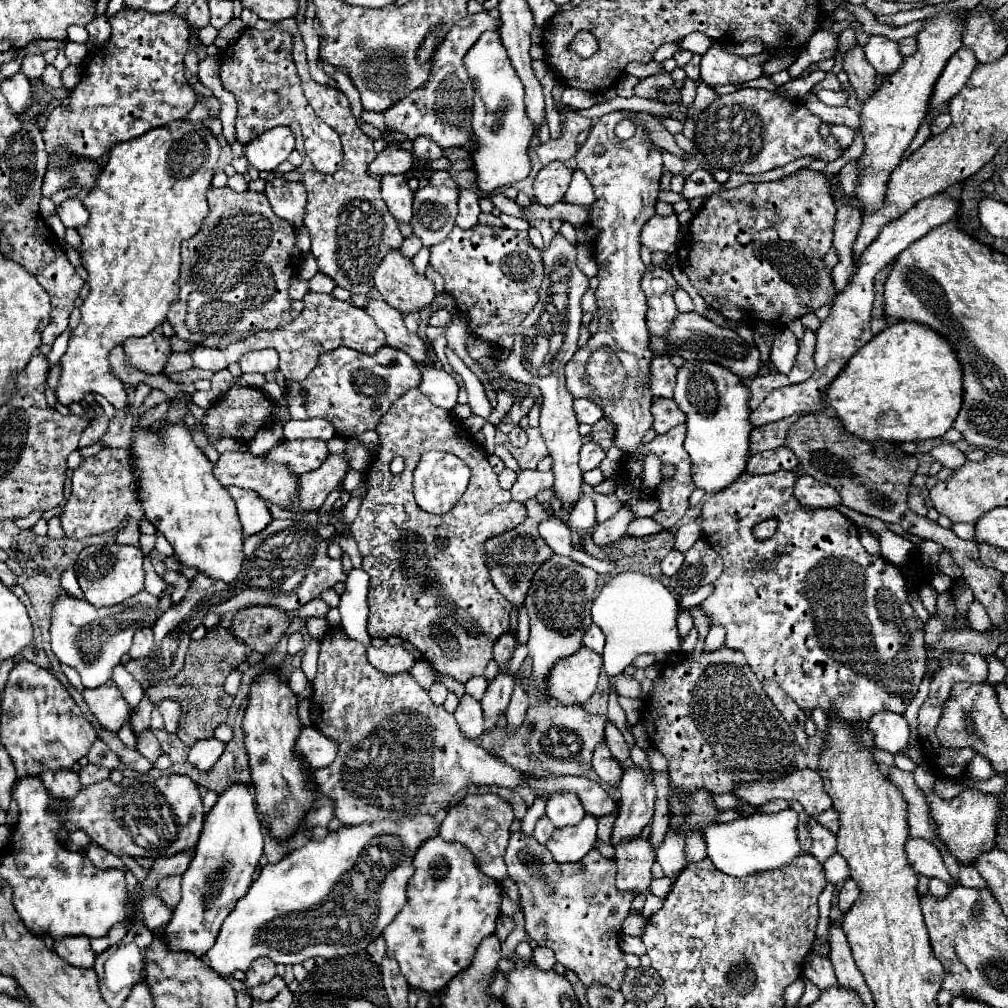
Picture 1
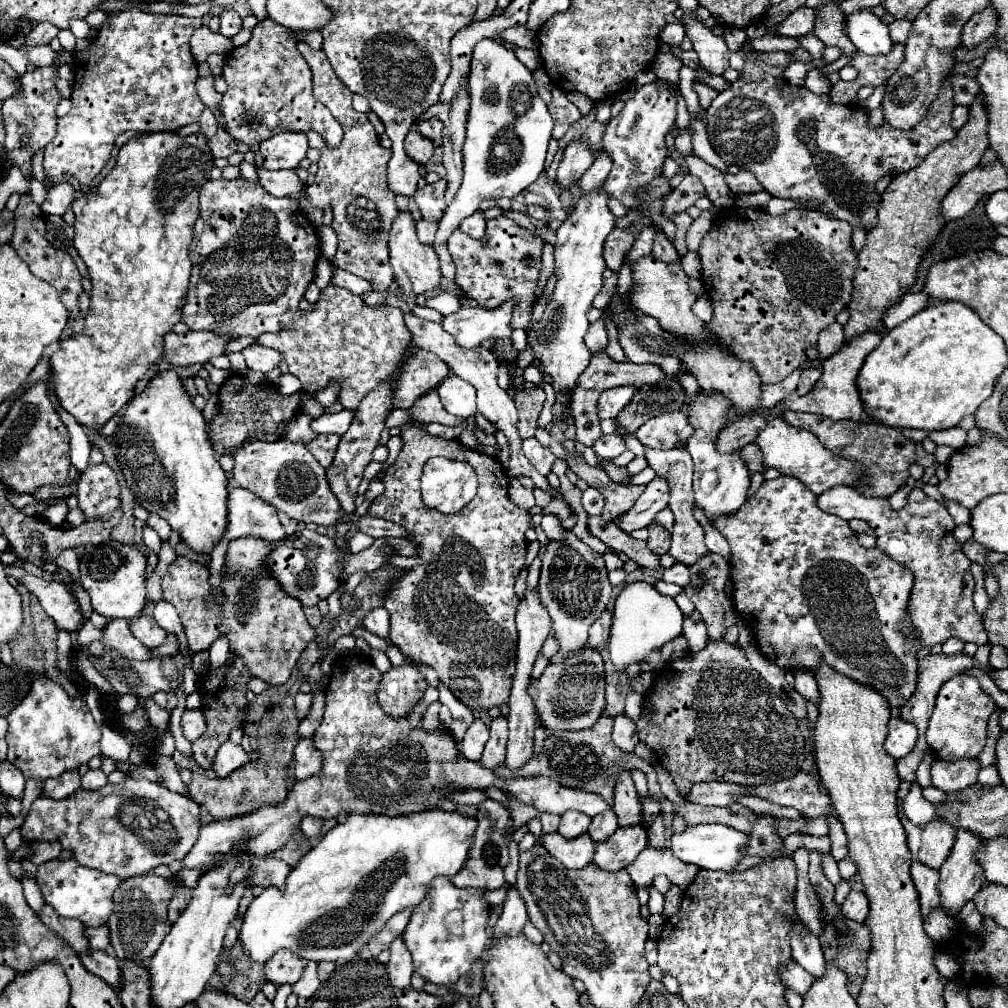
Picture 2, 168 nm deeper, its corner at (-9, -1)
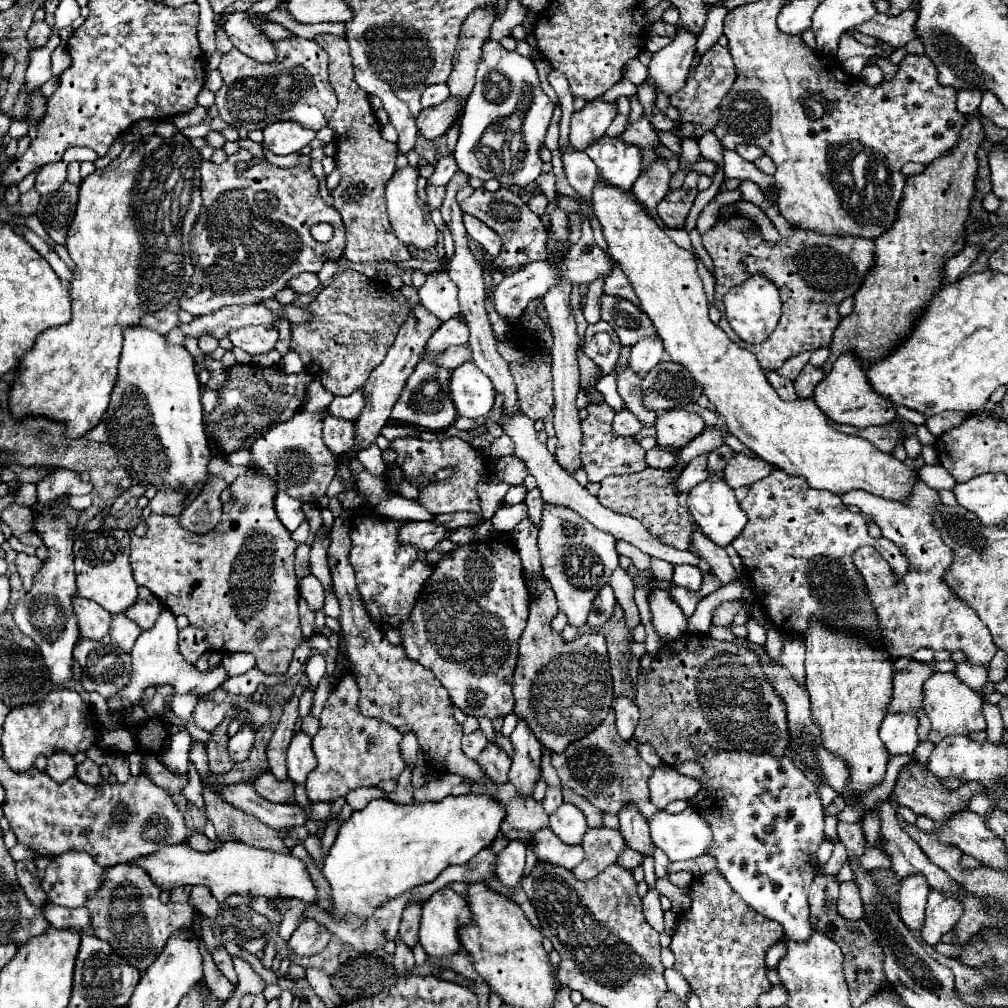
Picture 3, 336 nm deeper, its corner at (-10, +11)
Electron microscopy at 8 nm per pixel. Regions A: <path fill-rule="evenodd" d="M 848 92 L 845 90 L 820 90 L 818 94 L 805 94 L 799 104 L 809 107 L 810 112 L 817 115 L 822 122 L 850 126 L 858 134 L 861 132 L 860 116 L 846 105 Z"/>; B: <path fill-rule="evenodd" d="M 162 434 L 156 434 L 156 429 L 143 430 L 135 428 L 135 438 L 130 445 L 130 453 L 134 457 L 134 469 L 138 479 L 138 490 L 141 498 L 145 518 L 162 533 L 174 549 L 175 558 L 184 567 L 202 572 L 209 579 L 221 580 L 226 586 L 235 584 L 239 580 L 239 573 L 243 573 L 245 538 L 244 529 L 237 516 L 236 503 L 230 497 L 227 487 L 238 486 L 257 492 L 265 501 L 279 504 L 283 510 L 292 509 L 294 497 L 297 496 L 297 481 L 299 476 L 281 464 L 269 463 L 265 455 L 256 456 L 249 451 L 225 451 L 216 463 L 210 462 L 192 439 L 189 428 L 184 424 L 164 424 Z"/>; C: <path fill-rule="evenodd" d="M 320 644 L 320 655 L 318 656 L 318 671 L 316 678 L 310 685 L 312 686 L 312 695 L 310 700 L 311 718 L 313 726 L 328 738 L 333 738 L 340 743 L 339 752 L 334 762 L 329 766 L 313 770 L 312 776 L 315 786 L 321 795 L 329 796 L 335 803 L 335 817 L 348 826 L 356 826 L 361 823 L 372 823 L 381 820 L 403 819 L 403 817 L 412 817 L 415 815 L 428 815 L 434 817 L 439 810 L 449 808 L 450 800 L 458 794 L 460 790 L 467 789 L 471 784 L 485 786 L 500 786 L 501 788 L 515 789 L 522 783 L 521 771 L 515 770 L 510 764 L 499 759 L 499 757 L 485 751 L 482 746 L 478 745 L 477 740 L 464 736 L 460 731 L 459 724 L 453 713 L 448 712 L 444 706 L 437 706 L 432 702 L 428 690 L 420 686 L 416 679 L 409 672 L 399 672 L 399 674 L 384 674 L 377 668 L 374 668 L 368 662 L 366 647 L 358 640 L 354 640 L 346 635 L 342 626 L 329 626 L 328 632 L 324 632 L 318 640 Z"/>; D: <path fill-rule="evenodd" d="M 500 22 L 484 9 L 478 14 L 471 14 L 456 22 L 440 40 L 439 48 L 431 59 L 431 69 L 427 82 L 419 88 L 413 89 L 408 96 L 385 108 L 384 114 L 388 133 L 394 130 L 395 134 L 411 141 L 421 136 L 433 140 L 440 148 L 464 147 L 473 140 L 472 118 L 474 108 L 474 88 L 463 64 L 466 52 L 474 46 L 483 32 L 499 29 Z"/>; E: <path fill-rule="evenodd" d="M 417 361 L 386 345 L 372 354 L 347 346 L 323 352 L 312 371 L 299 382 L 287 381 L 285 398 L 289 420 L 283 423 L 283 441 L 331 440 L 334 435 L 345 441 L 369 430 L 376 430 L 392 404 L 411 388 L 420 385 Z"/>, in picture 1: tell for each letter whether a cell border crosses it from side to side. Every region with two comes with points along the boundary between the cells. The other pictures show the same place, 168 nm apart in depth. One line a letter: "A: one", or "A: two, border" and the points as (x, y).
A: two, border (815, 94), (822, 102), (828, 105), (844, 105)
B: two, border (214, 464), (211, 473), (226, 487)
C: one
D: one
E: two, border (289, 419), (325, 418), (332, 425), (332, 430), (335, 434)

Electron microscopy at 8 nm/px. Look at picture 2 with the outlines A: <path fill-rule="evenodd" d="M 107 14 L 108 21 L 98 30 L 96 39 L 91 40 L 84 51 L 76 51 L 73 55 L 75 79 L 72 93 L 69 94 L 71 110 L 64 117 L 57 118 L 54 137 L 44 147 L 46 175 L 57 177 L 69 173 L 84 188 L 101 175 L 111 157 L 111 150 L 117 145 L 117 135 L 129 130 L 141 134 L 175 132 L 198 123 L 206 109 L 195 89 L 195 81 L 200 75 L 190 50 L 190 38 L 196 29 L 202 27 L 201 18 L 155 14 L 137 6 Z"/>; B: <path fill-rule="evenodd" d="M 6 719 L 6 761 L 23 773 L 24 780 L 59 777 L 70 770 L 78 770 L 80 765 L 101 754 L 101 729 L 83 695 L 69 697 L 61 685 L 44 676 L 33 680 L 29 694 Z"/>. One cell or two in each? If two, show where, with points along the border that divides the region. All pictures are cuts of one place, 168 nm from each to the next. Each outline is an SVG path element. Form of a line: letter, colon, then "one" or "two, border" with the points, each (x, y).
A: one
B: one

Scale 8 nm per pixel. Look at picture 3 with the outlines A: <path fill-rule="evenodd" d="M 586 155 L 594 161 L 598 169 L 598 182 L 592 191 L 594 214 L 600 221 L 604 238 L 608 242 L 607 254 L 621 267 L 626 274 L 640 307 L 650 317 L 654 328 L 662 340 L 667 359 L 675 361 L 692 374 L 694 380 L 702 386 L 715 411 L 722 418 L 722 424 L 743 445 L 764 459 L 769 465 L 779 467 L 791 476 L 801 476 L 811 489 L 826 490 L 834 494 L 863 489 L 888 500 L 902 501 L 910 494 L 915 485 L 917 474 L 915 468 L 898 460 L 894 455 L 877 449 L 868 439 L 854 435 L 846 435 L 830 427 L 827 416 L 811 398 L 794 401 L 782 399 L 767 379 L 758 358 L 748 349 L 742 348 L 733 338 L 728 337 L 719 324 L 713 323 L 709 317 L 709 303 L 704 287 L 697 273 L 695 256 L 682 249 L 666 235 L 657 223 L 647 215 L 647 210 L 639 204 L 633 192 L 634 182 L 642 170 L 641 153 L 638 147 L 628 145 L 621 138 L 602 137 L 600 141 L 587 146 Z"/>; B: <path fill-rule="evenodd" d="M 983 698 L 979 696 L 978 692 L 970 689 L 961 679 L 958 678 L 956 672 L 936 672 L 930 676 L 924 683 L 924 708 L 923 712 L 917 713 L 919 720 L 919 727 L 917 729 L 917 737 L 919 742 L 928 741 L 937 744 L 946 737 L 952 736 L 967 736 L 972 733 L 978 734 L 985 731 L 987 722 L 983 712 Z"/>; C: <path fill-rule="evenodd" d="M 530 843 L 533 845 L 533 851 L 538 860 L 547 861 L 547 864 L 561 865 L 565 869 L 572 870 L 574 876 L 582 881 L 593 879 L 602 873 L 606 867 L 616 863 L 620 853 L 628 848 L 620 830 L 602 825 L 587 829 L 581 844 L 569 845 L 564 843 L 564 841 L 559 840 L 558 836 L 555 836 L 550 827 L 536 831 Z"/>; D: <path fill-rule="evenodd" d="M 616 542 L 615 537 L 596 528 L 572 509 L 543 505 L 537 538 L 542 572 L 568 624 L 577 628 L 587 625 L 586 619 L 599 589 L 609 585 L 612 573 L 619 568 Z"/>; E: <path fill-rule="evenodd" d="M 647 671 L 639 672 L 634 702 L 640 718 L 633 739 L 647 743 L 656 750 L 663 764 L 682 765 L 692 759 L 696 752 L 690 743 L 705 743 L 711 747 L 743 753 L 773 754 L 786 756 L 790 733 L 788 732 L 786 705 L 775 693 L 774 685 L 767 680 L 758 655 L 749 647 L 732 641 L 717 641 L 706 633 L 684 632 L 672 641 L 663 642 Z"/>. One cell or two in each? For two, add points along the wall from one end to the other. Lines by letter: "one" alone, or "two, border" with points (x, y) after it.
A: two, border (598, 182), (610, 184), (623, 191), (630, 191)
B: two, border (924, 711), (930, 724), (929, 738)
C: two, border (581, 844), (584, 855), (582, 860), (572, 870)
D: one
E: one

